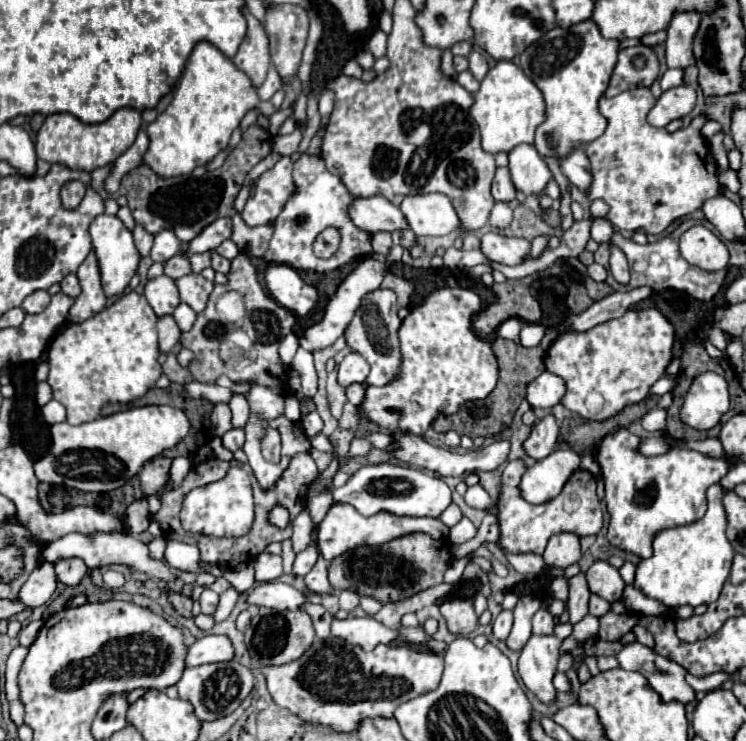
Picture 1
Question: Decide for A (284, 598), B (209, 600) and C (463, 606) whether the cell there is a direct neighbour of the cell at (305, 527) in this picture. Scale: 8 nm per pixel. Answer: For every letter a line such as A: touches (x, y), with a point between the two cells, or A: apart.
A: apart
B: apart
C: apart

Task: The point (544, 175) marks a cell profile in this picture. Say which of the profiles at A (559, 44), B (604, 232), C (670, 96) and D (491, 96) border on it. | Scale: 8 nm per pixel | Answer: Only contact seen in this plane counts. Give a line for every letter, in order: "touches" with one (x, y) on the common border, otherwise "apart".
A: touches (538, 152)
B: apart
C: apart
D: touches (521, 143)

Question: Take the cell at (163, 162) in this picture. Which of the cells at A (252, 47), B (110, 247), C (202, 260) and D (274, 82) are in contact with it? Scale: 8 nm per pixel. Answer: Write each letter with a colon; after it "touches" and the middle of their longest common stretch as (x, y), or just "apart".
A: touches (244, 73)
B: apart
C: apart
D: touches (258, 96)

